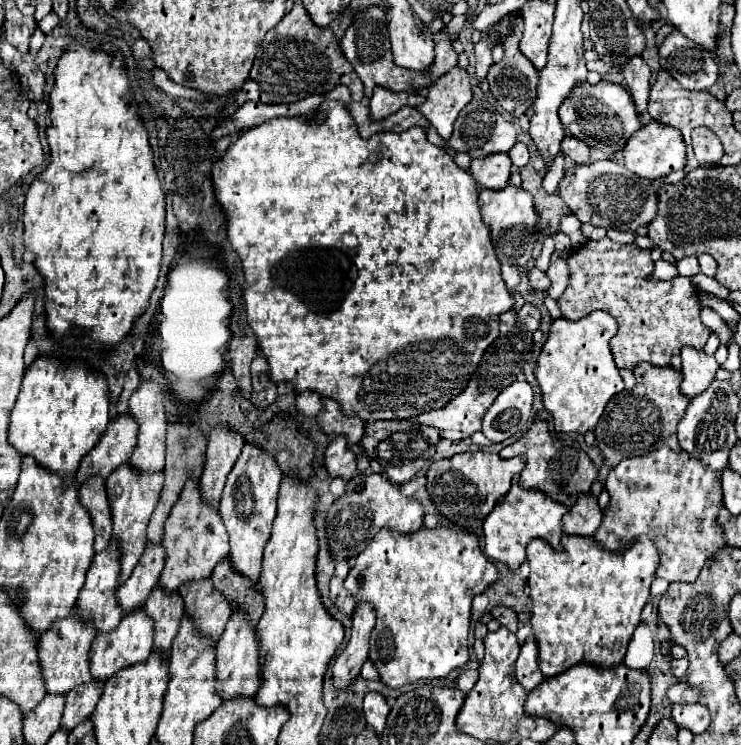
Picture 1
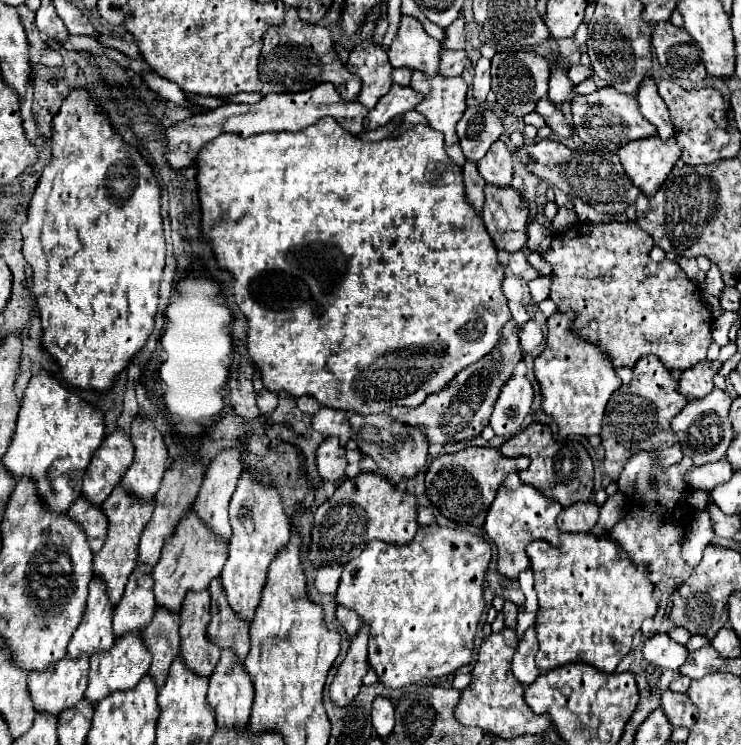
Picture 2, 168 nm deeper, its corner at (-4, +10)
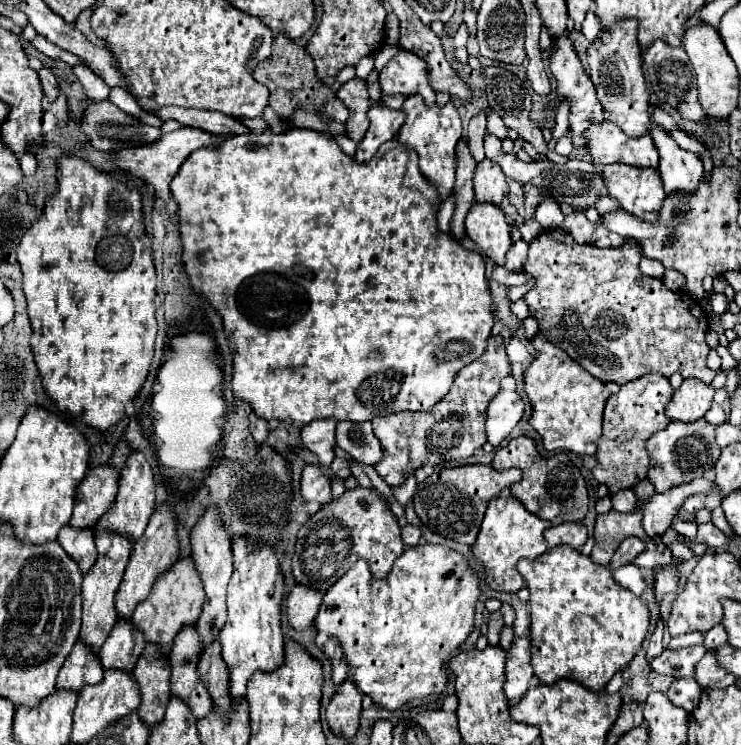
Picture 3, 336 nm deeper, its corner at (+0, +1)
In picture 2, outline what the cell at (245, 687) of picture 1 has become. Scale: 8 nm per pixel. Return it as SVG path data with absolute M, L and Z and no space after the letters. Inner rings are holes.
M226 648L214 668L214 676L210 676L208 688L208 704L216 712L218 726L242 728L250 718L252 700L254 684L244 664L238 664L238 656Z

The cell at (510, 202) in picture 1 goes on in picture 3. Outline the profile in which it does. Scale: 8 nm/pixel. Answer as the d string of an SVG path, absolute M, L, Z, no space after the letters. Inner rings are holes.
M474 203L466 215L466 235L484 249L496 265L504 265L504 255L510 249L510 225L506 215L492 203Z

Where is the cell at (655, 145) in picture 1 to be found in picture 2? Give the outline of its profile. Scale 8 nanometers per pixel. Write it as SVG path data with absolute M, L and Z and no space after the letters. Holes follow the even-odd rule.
M650 136L650 140L636 140L634 144L622 146L616 154L632 182L646 196L654 196L682 156L682 150L674 136L670 140Z

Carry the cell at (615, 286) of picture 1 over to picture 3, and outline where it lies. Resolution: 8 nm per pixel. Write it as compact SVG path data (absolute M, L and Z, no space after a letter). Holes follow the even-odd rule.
M564 229L542 231L530 241L524 261L524 271L534 277L534 287L524 295L524 301L528 303L530 315L538 321L538 333L566 351L602 383L612 381L624 385L648 373L660 373L664 377L680 373L684 379L696 377L704 383L712 383L716 371L706 365L710 347L704 341L708 319L702 305L686 293L670 291L660 279L642 275L638 269L640 259L642 251L636 241L628 241L620 249L600 249L576 243Z

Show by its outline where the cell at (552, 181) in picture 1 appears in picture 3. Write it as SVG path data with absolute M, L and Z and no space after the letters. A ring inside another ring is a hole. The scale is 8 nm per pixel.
M544 199L534 213L534 219L542 225L542 229L556 229L562 225L564 215L558 207L558 203L554 199Z

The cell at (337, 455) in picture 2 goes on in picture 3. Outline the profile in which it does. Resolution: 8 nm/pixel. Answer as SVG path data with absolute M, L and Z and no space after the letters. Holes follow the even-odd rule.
M306 465L302 471L300 483L302 483L300 493L306 503L316 501L316 503L324 505L330 501L330 479L324 469L314 467L314 465Z

